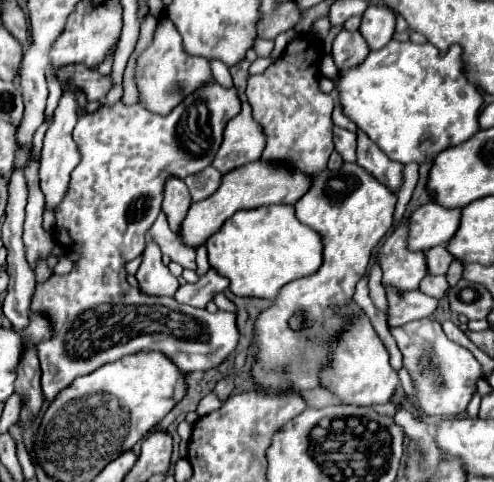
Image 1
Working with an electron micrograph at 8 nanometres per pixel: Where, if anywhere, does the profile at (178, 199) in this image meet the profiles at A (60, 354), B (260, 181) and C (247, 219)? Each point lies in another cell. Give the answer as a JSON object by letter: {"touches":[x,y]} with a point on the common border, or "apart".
{"A":{"touches":[164,185]},"B":{"touches":[184,217]},"C":"apart"}

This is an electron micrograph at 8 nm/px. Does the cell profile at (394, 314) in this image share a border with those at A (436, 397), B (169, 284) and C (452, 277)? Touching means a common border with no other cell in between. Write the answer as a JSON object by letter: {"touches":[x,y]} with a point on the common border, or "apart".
{"A":{"touches":[410,321]},"B":"apart","C":"apart"}

